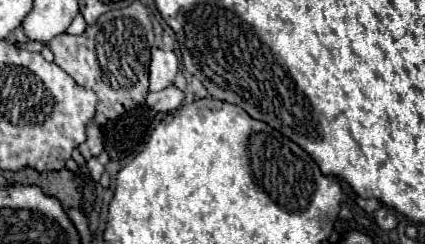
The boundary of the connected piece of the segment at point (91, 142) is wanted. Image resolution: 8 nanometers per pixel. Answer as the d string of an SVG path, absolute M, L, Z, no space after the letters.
M96 124L86 126L86 142L80 144L78 150L86 160L92 156L100 156L100 152L104 150L104 144L102 144L102 134L100 134Z

